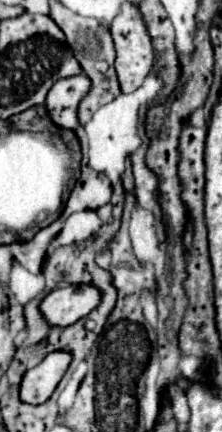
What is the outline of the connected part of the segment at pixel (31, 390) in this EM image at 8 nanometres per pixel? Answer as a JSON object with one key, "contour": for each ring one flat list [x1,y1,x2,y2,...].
{"contour":[[66,352,48,354,36,368,24,374,20,384,20,400,32,406,46,402,56,390,60,378,64,376,70,360,72,358]]}

